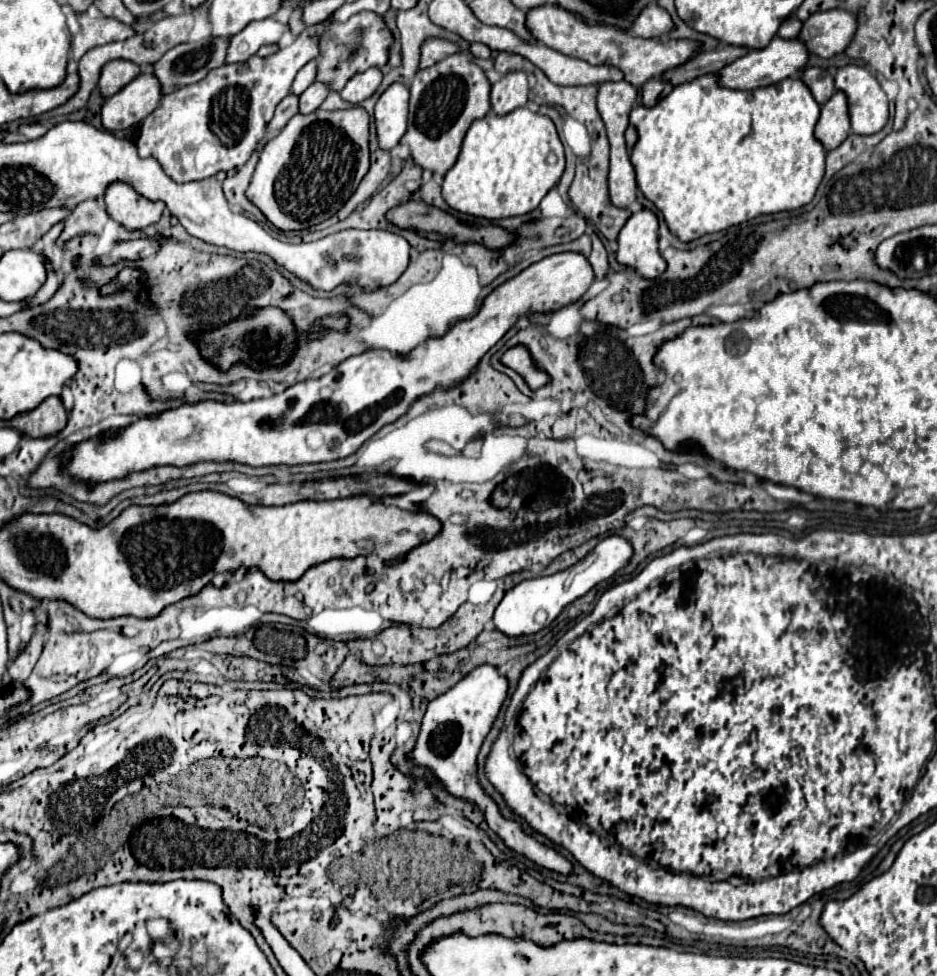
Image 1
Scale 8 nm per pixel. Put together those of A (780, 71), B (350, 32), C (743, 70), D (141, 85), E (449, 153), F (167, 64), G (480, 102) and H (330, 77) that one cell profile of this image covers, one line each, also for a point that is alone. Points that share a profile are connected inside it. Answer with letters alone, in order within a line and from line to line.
A C
B H
D
E G
F

